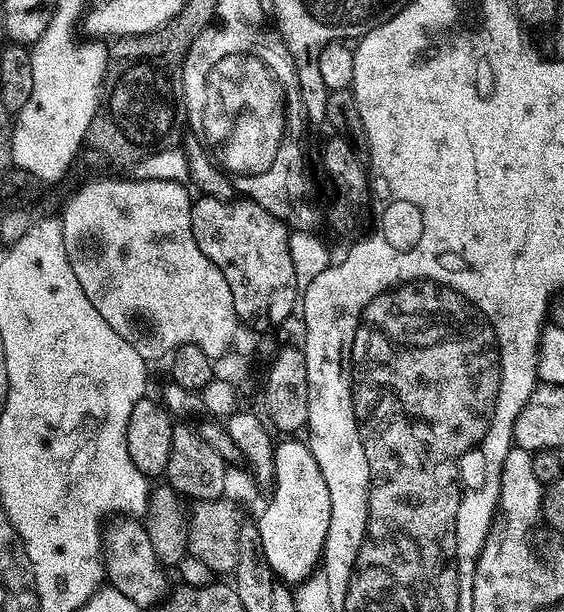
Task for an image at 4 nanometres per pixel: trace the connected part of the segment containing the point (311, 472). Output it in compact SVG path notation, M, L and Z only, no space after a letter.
M283 438L275 447L275 482L270 489L271 501L267 509L259 516L259 547L267 565L280 581L290 586L298 586L308 580L320 567L323 558L325 538L331 534L329 518L331 517L331 503L329 502L329 486L325 486L325 478L313 458L310 447L303 444L299 438Z

